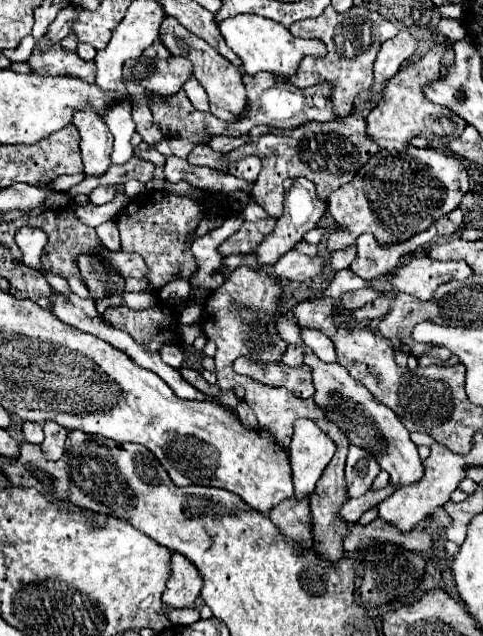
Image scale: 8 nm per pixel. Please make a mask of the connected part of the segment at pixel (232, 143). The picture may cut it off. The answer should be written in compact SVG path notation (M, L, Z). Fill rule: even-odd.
M243 135L239 138L232 138L227 136L218 136L210 139L209 146L215 150L223 153L229 153L248 142L248 136Z

